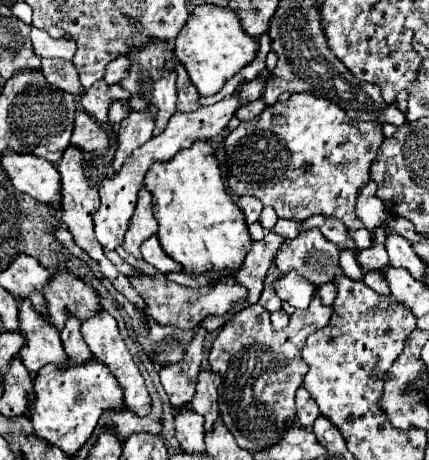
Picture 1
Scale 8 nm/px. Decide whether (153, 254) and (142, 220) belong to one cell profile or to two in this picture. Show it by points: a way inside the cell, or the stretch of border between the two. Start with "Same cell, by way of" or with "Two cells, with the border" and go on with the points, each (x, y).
Two cells, with the border (143, 259), (140, 250), (142, 244), (148, 238), (157, 235)

